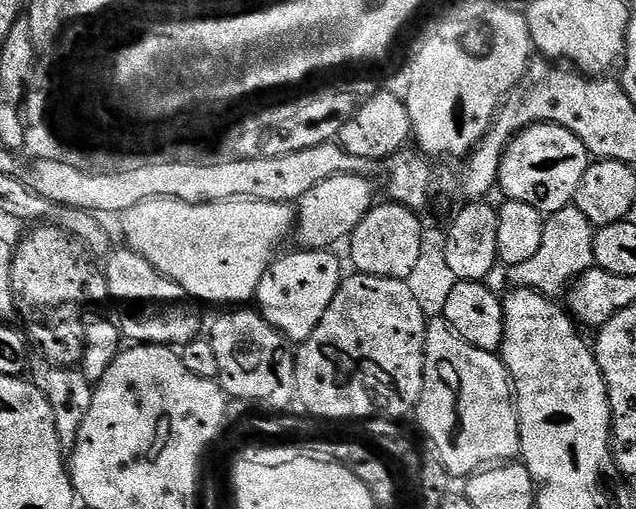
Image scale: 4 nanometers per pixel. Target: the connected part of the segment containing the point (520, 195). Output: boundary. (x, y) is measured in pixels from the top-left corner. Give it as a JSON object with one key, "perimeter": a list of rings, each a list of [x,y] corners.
{"perimeter":[[[531,125],[511,138],[503,152],[497,185],[503,188],[506,200],[529,203],[538,213],[550,215],[574,202],[577,183],[581,183],[588,164],[586,147],[564,125]]]}

